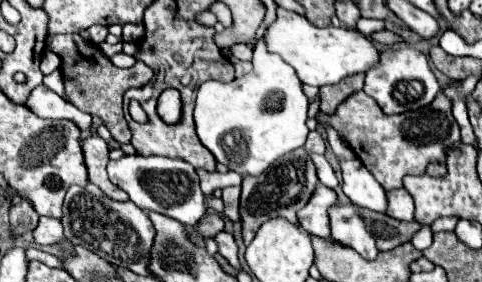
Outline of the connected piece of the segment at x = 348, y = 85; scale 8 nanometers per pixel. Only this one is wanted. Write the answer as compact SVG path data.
M351 76L349 80L343 80L341 84L335 86L325 86L319 90L321 98L321 110L331 114L343 100L347 100L351 94L359 92L363 88L363 78L365 76Z

